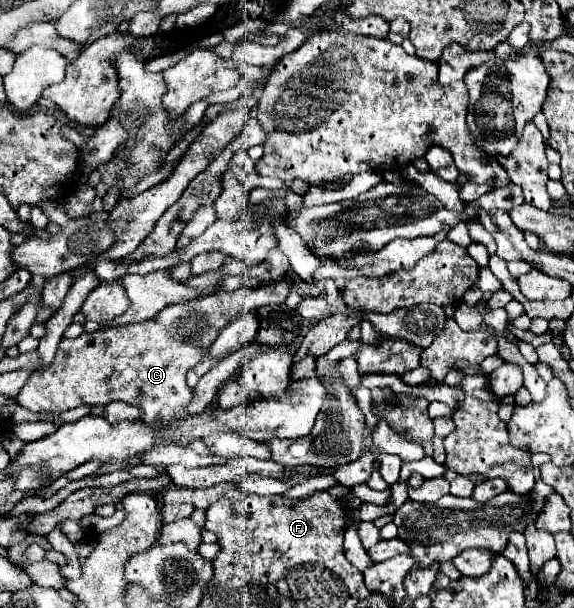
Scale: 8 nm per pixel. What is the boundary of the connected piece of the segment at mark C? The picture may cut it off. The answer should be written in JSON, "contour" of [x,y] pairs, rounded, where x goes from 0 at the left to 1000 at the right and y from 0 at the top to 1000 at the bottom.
{"contour":[[[272,526],[209,536],[209,539],[188,539],[171,543],[160,549],[143,549],[129,559],[105,559],[94,602],[87,609],[66,609],[52,618],[52,628],[35,641],[28,661],[56,678],[115,678],[125,671],[136,671],[143,664],[150,668],[185,668],[192,661],[220,661],[230,668],[240,668],[247,674],[247,694],[272,701],[272,697],[300,697],[314,688],[331,684],[324,678],[324,668],[334,658],[334,641],[324,635],[324,612],[338,605],[362,576],[331,569],[324,563],[307,563]]]}

